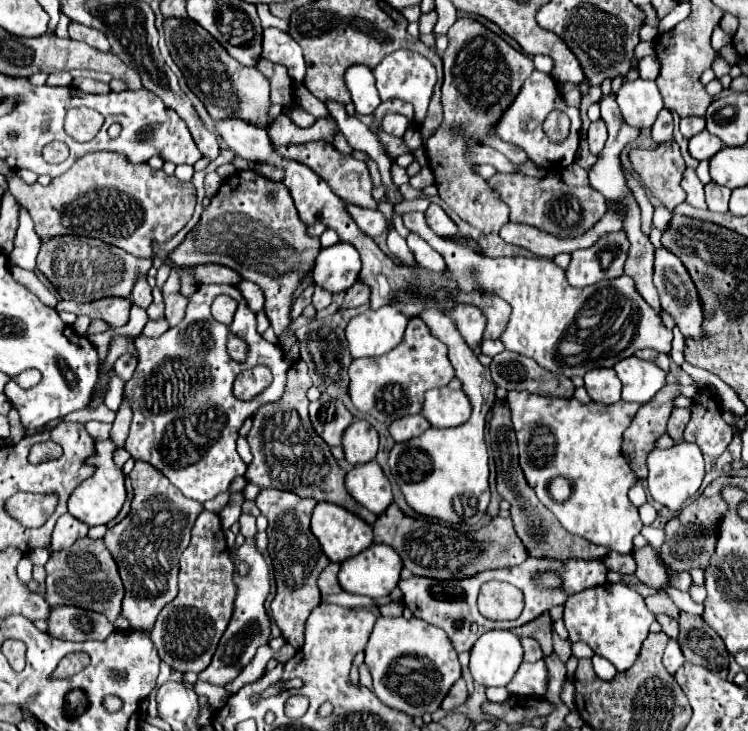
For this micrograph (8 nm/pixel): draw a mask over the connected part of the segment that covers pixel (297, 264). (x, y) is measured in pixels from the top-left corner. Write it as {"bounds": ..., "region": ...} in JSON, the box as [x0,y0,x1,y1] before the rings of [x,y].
{"bounds":[168,171,320,351],"region":[[[238,171],[232,177],[224,181],[220,191],[212,197],[210,205],[204,207],[204,213],[196,227],[186,235],[186,239],[168,255],[170,261],[178,267],[194,267],[202,263],[218,263],[226,265],[230,269],[236,269],[240,273],[260,273],[260,277],[246,277],[246,281],[256,283],[264,295],[264,311],[272,323],[272,329],[278,335],[278,343],[288,351],[296,343],[296,335],[290,331],[290,303],[292,293],[296,291],[302,277],[310,271],[314,265],[316,255],[320,253],[320,239],[308,235],[308,225],[304,225],[298,217],[298,211],[294,207],[294,201],[286,189],[284,183],[266,179],[254,171]]]}

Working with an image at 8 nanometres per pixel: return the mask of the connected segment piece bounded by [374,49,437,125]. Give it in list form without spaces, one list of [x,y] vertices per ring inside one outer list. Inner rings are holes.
[[[398,50],[392,55],[386,56],[386,59],[374,69],[376,77],[376,89],[380,91],[380,99],[404,99],[414,105],[414,123],[420,125],[422,119],[426,117],[426,109],[432,97],[434,86],[437,82],[437,73],[431,62],[417,52],[409,50]]]

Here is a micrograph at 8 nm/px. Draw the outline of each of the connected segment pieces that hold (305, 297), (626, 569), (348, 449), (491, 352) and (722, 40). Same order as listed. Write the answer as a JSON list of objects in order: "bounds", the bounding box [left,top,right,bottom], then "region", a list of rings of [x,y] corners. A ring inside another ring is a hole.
[{"bounds":[292,285,314,319],"region":[[[314,285],[306,287],[306,289],[304,289],[304,293],[294,301],[294,307],[292,307],[292,319],[300,317],[302,309],[304,309],[306,305],[310,305],[310,303],[312,303],[312,291],[314,291]]]},{"bounds":[602,551,636,575],"region":[[[610,551],[608,557],[604,557],[602,561],[608,565],[608,569],[618,571],[618,573],[628,573],[628,575],[632,575],[632,573],[636,571],[636,561],[634,561],[632,555],[620,555],[620,553],[616,553],[616,551]]]},{"bounds":[342,421,378,465],"region":[[[354,421],[342,439],[346,461],[352,465],[368,463],[376,457],[378,451],[378,433],[368,421]]]},{"bounds":[482,339,504,357],"region":[[[486,339],[486,341],[482,341],[482,353],[484,355],[488,355],[488,357],[494,357],[494,355],[498,355],[498,353],[502,353],[504,351],[504,345],[502,345],[502,341],[500,339]]]},{"bounds":[712,27,732,51],"region":[[[716,27],[714,29],[714,33],[712,33],[712,49],[714,51],[720,51],[726,43],[730,43],[732,41],[732,37],[730,35],[726,35],[720,27]]]}]

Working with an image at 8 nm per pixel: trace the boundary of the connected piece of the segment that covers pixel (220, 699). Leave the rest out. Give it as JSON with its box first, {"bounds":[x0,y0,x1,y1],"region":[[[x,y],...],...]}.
{"bounds":[194,681,228,711],"region":[[[198,681],[196,683],[196,689],[194,689],[198,695],[204,695],[210,699],[210,707],[212,711],[218,711],[226,705],[226,699],[228,699],[228,693],[224,687],[216,687],[216,685],[208,685],[208,683],[202,683]]]}

